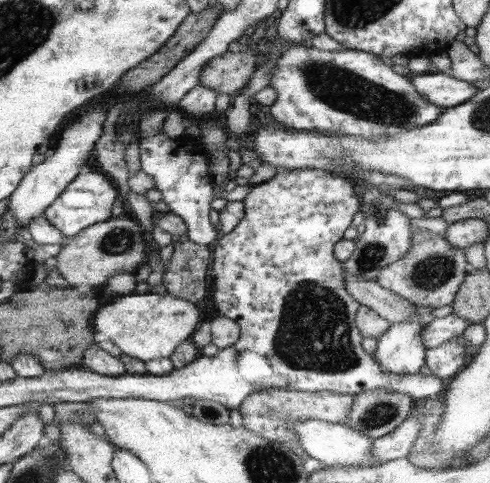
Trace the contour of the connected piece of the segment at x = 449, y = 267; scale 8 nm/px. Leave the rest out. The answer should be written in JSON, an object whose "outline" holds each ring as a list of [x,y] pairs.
{"outline":[[[413,226],[413,239],[411,249],[399,261],[384,267],[378,275],[377,281],[387,289],[394,291],[408,299],[415,306],[423,308],[440,308],[452,306],[456,301],[461,284],[474,270],[469,263],[467,253],[454,246],[446,234],[433,234],[429,229],[420,229]]]}

